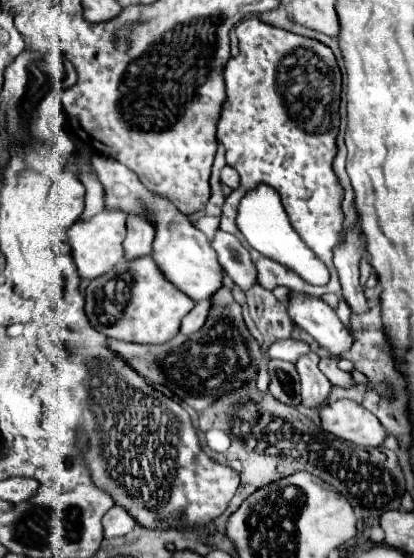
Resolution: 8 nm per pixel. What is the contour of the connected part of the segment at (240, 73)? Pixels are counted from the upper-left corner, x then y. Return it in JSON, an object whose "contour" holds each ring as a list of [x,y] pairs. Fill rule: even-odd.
{"contour":[[[247,18],[235,28],[239,38],[239,54],[231,58],[225,66],[225,84],[227,84],[227,102],[223,104],[223,112],[217,124],[217,140],[225,146],[225,158],[231,168],[235,168],[241,176],[241,184],[237,190],[231,192],[231,196],[223,204],[221,214],[221,230],[235,234],[243,246],[247,246],[243,234],[237,230],[235,218],[237,218],[237,206],[243,198],[243,194],[255,184],[271,184],[283,200],[285,212],[291,220],[291,226],[301,236],[301,240],[315,252],[315,256],[329,268],[329,282],[325,286],[313,286],[299,278],[293,270],[283,268],[279,262],[271,262],[269,258],[261,256],[257,250],[249,250],[251,262],[257,268],[257,282],[273,290],[277,286],[285,286],[289,290],[297,290],[311,296],[323,296],[325,292],[341,292],[337,270],[333,266],[333,248],[341,238],[343,228],[343,188],[333,174],[333,156],[335,156],[335,136],[339,130],[339,96],[341,96],[341,72],[337,68],[337,62],[333,58],[333,52],[311,38],[303,38],[291,32],[285,32],[281,28],[269,26],[265,22],[259,22],[259,18]]]}

